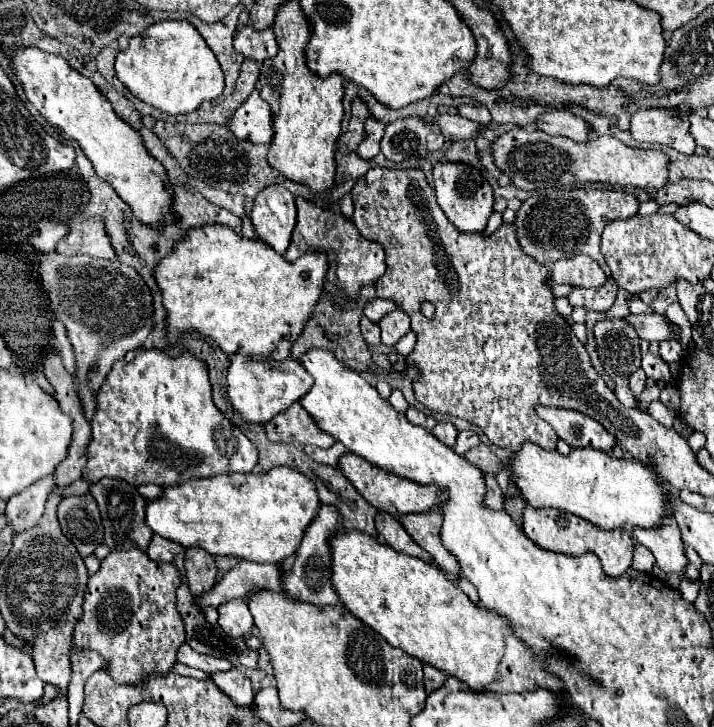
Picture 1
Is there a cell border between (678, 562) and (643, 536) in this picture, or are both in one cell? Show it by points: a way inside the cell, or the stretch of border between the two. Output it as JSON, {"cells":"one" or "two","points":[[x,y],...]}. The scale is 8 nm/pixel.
{"cells":"one","points":[[674,554]]}

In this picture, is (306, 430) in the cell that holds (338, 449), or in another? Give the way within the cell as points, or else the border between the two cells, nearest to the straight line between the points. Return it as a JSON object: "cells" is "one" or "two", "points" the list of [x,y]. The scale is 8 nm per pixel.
{"cells":"two","points":[[304,448],[318,447],[321,449],[328,449],[331,448],[337,441]]}

